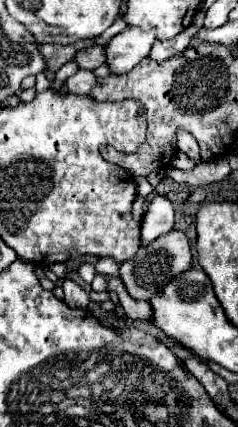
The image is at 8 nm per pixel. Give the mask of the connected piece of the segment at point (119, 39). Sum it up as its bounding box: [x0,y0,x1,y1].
[105,28,153,74]

